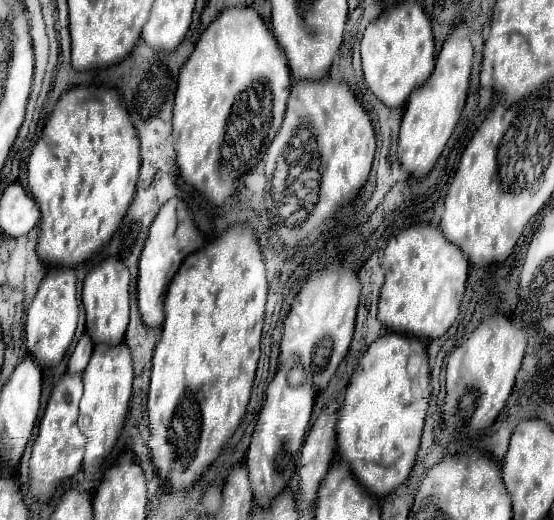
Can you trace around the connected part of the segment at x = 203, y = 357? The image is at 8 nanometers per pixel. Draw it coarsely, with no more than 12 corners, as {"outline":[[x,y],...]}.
{"outline":[[233,226],[165,298],[147,442],[191,488],[245,416],[267,278]]}

